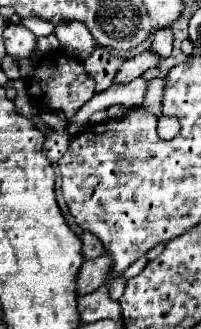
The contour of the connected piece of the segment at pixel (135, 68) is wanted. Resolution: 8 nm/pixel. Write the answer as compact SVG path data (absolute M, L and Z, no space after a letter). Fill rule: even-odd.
M144 50L144 52L140 52L140 54L136 54L134 58L126 60L126 64L116 72L114 82L116 82L116 84L126 84L126 82L138 78L138 76L140 76L142 72L146 72L148 68L158 66L160 62L162 62L162 58L160 58L156 52Z

